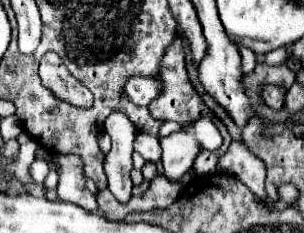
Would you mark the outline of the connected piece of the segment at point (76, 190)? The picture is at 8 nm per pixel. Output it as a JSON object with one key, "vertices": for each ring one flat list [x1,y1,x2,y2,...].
{"vertices":[[55,154,55,162,59,164,59,200,77,204,89,212,97,210,95,196,85,188,83,180,83,162,77,156,59,156]]}

